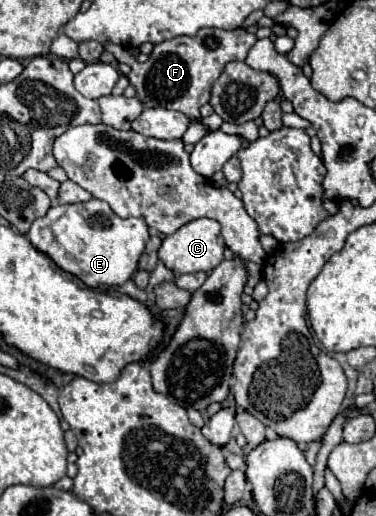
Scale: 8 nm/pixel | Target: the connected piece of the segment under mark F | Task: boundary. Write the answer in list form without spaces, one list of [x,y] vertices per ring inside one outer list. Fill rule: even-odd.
[[[201,28],[197,36],[177,36],[155,44],[145,64],[133,64],[129,72],[129,82],[135,86],[137,98],[145,106],[161,106],[169,110],[179,110],[187,118],[201,118],[199,108],[209,102],[211,86],[223,72],[225,64],[231,60],[245,60],[249,48],[255,42],[257,36],[247,32],[245,28]]]

